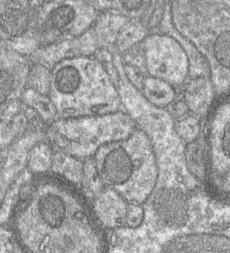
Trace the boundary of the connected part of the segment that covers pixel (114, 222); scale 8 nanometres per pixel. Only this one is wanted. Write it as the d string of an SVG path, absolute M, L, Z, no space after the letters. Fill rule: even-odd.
M105 186L101 194L91 201L105 227L115 229L126 225L128 202L114 189Z

